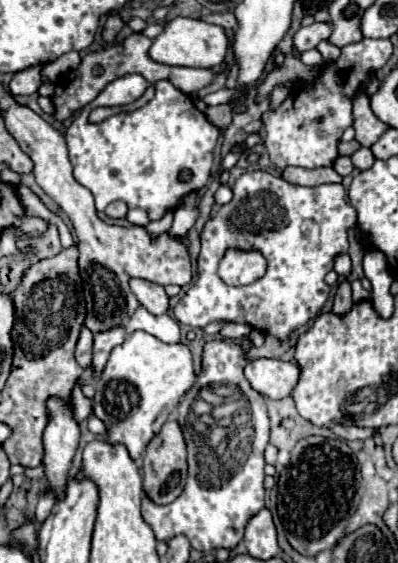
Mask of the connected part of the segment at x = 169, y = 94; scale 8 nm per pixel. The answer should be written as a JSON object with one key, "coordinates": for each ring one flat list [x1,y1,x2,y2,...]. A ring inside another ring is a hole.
{"coordinates":[[168,80,156,82,156,96,134,112,114,114,100,124,90,124,88,112,90,106,80,110,80,118,76,114,66,130,66,140,72,152,74,178,96,184,98,212,104,212,114,200,122,200,128,208,146,210,150,220,160,220,168,210,174,210,186,194,206,186,214,162,212,150,220,130,208,122,190,96,178,92],[182,168,194,172,190,182,178,182]]}

